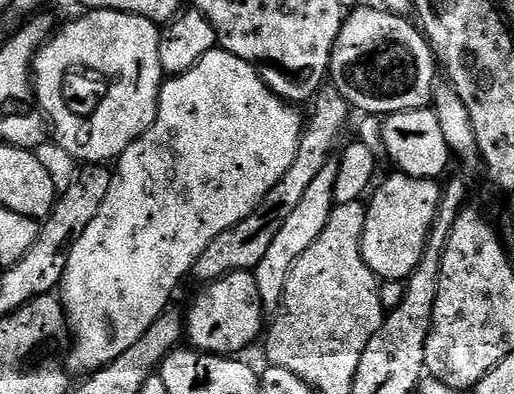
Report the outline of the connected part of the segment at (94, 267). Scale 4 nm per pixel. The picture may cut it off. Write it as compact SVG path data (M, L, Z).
M220 47L207 51L207 55L203 55L203 59L199 59L199 63L195 63L195 67L191 67L191 71L178 77L169 77L162 84L161 100L157 102L155 123L151 123L149 130L139 139L135 139L135 143L131 143L131 147L127 147L127 151L123 151L121 156L116 158L117 170L115 168L112 170L107 195L103 199L95 219L91 219L91 223L87 223L87 231L83 231L83 235L79 235L79 243L75 243L75 247L67 259L65 274L59 286L59 296L61 306L65 309L65 318L71 334L71 348L67 353L67 365L74 374L96 373L97 370L104 369L115 359L119 359L119 355L123 355L123 351L132 347L148 331L151 323L155 323L157 316L170 308L172 301L169 300L173 297L173 288L185 276L187 278L190 276L193 265L199 259L199 255L203 255L203 251L207 251L211 239L223 235L223 231L227 231L231 227L235 227L235 223L247 219L247 215L254 213L257 206L264 201L267 191L271 191L271 187L275 187L275 183L279 183L279 179L283 179L283 175L287 175L291 163L295 161L303 132L303 117L300 117L293 109L296 108L292 104L282 101L266 87L263 79L252 65Z

